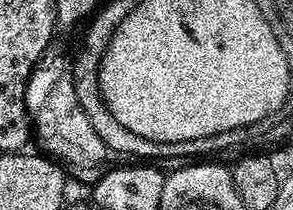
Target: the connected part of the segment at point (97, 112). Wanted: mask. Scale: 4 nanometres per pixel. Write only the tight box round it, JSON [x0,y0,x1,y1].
[69,23,196,160]

